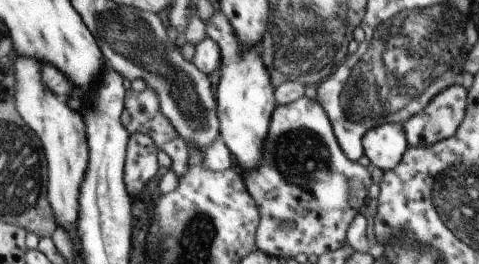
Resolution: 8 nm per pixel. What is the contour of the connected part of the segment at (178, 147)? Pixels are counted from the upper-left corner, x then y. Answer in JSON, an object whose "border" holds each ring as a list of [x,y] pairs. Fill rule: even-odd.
{"border":[[[145,89],[141,93],[137,91],[125,91],[125,101],[123,101],[123,113],[121,113],[121,125],[129,131],[129,133],[145,133],[151,135],[153,141],[157,143],[159,151],[165,151],[171,157],[171,171],[181,179],[187,171],[189,171],[189,147],[185,143],[185,139],[173,129],[171,121],[161,113],[159,107],[159,97],[153,89]]]}

